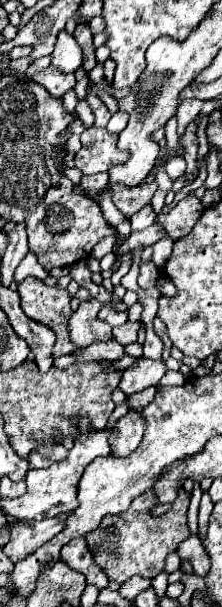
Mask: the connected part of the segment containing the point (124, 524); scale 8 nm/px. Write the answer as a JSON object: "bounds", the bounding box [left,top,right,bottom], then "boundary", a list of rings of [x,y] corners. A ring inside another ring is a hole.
{"bounds":[85,489,189,583],"boundary":[[[149,489],[137,499],[133,499],[131,507],[119,515],[107,515],[101,525],[91,531],[85,539],[91,551],[95,551],[95,563],[103,567],[103,571],[109,575],[109,579],[125,583],[133,575],[149,577],[153,579],[157,573],[163,571],[165,559],[169,553],[177,551],[179,543],[189,539],[189,527],[187,527],[187,507],[189,507],[189,495],[181,489],[179,497],[171,505],[169,513],[161,517],[151,517],[149,509],[157,505],[155,493]]]}

